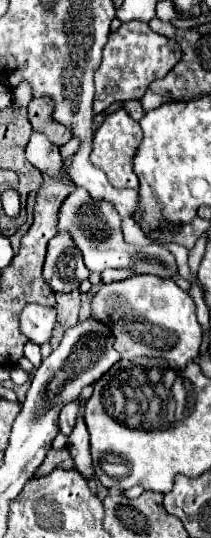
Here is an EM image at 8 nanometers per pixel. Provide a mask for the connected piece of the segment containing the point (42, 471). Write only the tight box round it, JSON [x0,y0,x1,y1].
[37,448,73,476]

